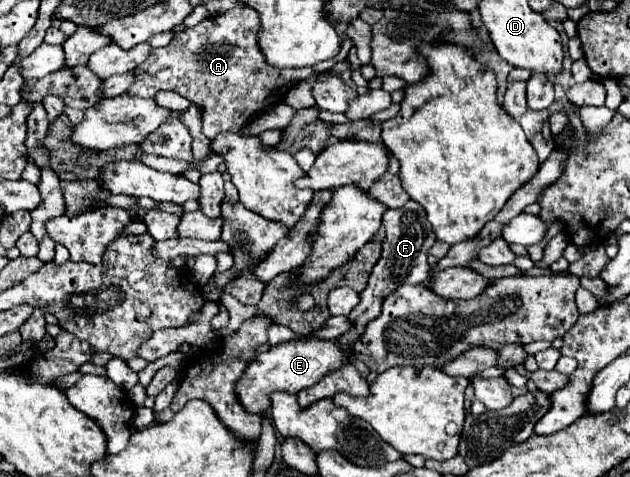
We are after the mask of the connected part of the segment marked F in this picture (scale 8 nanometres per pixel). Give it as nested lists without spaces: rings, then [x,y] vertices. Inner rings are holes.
[[[410,200],[402,208],[386,210],[382,216],[382,224],[386,228],[386,238],[382,242],[382,256],[370,274],[368,286],[360,292],[358,306],[348,316],[352,322],[356,322],[356,326],[348,334],[340,336],[342,346],[352,344],[364,332],[364,326],[380,314],[380,306],[388,292],[396,290],[396,286],[400,286],[400,284],[422,284],[430,272],[426,256],[428,256],[428,250],[432,248],[432,244],[436,242],[436,236],[432,232],[432,226],[426,218],[424,208],[418,202]]]

